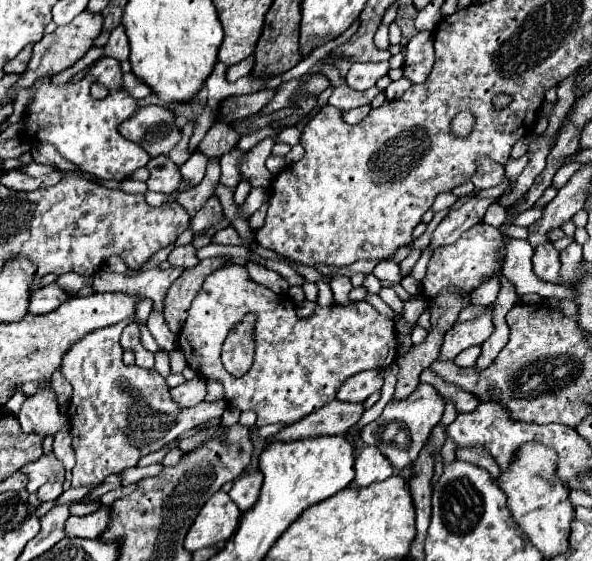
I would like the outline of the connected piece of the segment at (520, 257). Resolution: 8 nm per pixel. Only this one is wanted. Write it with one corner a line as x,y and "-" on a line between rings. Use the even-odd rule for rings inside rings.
508,240
506,242
506,258
502,264
500,274
506,276
508,282
512,282
512,286
516,286
518,296
524,294
540,294
542,298
566,298
566,300
576,300
576,288
570,284
566,286
558,286
558,284
548,284
542,282
534,276
532,268
530,268
530,256
534,254
534,250
530,248
528,240

